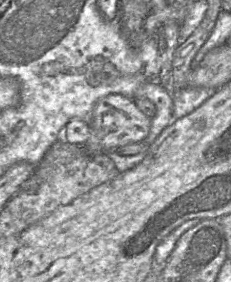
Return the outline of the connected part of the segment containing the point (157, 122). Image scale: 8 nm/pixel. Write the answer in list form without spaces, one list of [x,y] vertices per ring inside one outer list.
[[[158,81],[146,82],[141,85],[134,94],[135,98],[146,98],[151,101],[156,108],[156,114],[151,118],[150,131],[143,141],[149,146],[174,120],[173,100],[169,90],[161,86]]]

